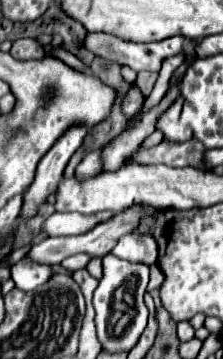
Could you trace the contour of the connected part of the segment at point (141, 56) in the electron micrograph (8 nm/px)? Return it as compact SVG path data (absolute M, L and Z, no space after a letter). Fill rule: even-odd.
M104 32L86 36L86 48L90 52L108 58L120 66L130 66L136 72L140 70L158 72L162 60L178 54L182 50L182 44L184 44L182 36L172 36L162 42L148 42L148 44L126 42L122 38L116 38L114 34Z

